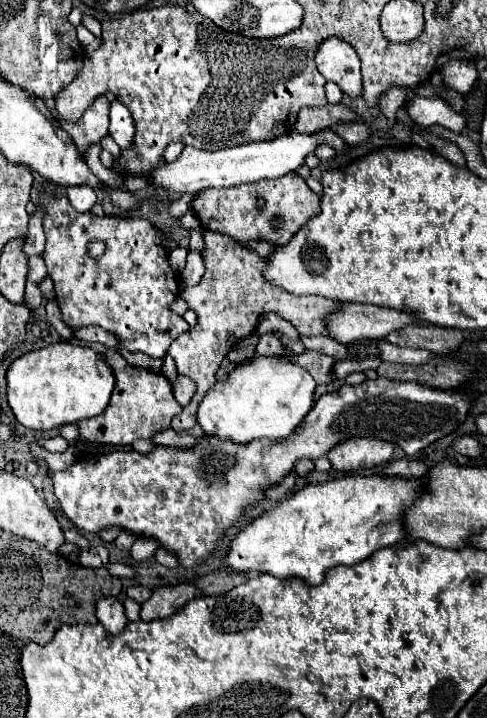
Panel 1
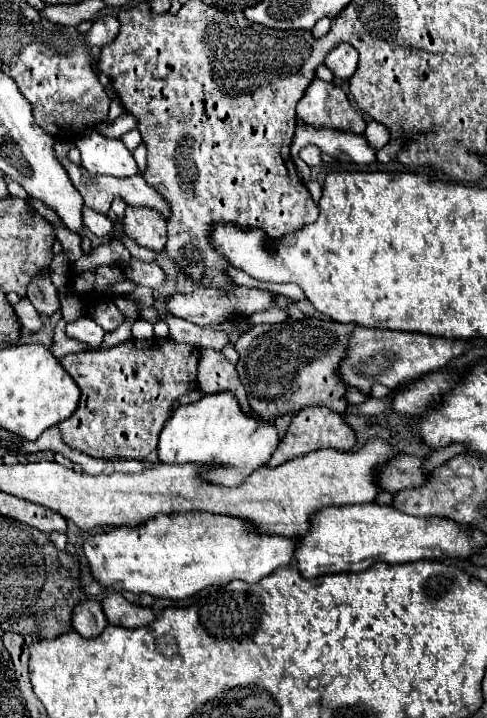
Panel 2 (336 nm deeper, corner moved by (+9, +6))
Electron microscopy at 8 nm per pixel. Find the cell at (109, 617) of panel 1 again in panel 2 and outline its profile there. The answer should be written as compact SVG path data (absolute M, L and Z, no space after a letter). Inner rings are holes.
M88 599L88 601L82 601L82 603L78 603L74 607L72 629L76 633L80 633L82 637L94 639L94 637L98 637L104 631L106 625L108 625L108 621L104 617L104 611L102 611L100 601Z

